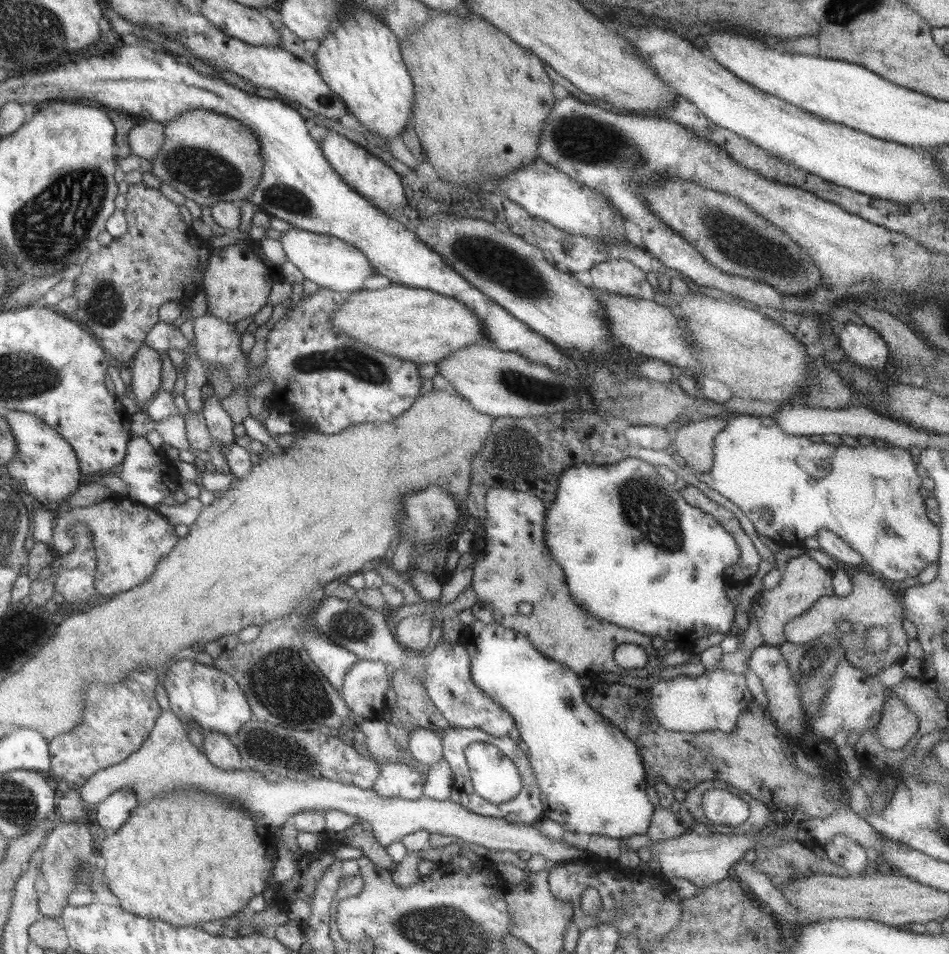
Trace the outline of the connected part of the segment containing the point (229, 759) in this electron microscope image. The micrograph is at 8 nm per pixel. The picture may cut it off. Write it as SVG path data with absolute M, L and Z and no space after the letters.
M204 731L203 744L201 751L213 763L215 767L224 771L234 771L241 768L239 760L240 754L232 739L228 735L223 735L215 731Z

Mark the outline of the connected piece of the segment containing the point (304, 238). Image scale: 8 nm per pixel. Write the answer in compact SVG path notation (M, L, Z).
M293 227L287 232L281 232L278 241L286 259L298 268L305 279L311 280L318 287L349 294L363 289L363 280L376 274L361 251L334 236L315 234Z

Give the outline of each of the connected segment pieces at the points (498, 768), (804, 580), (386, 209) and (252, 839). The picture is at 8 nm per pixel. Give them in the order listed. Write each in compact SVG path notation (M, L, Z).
M473 742L464 750L473 790L491 804L515 798L522 784L519 771L496 746Z
M805 553L790 558L786 562L777 586L769 590L762 590L753 599L753 616L757 620L757 626L765 644L776 647L777 644L783 644L785 642L784 624L790 618L799 616L803 611L809 609L818 598L829 596L832 592L832 570L822 568Z
M329 130L321 139L320 147L325 160L347 186L389 217L401 218L403 206L406 204L403 186L399 175L387 163L353 141Z
M189 787L189 789L183 789L183 791L169 792L167 798L153 798L144 805L141 804L141 808L133 808L127 822L115 834L107 833L107 836L101 841L98 852L105 862L102 874L103 882L106 888L119 899L119 906L124 912L147 917L148 919L163 920L173 927L200 927L201 923L231 917L235 913L245 910L250 900L261 896L264 889L266 889L265 883L269 878L269 870L272 866L271 858L273 856L267 856L267 850L269 850L269 846L267 846L269 840L267 838L269 836L271 836L269 829L257 825L247 813L243 814L243 811L239 810L237 806L223 804L221 800L217 800L215 796L211 796L205 791Z

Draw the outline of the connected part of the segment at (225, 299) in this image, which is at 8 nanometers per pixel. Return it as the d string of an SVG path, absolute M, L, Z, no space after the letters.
M243 241L217 248L210 253L204 270L201 289L203 289L206 310L227 323L235 324L257 312L268 304L272 284L283 280L280 267L271 263L264 254L251 250Z

